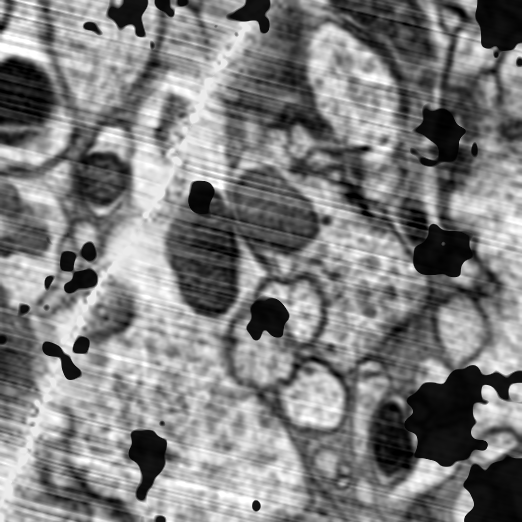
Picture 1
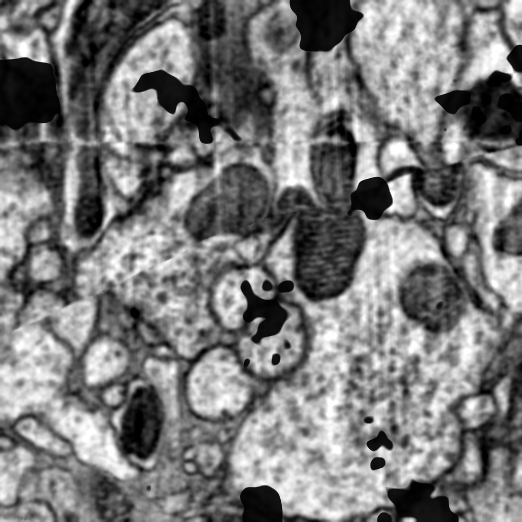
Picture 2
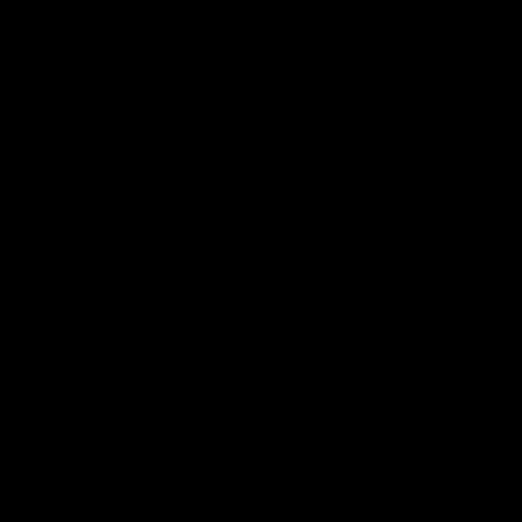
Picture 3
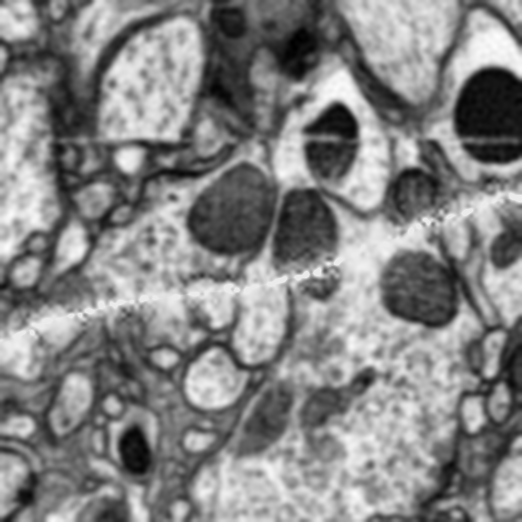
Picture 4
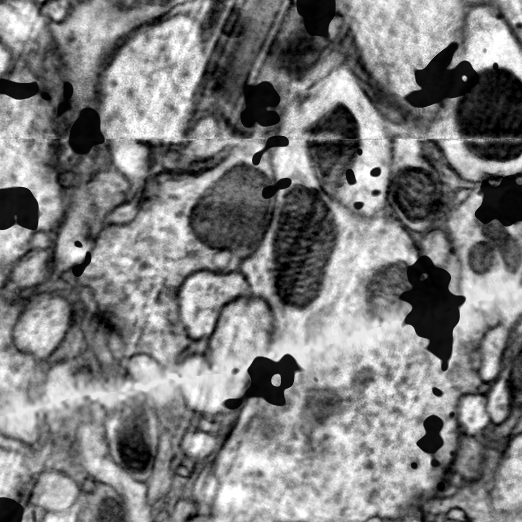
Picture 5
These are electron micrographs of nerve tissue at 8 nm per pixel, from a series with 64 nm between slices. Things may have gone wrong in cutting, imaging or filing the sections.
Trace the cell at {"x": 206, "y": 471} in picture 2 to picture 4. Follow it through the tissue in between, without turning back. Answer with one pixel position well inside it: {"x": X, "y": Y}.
{"x": 196, "y": 442}

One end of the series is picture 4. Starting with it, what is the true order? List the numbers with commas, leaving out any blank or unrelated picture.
4, 5, 1, 2

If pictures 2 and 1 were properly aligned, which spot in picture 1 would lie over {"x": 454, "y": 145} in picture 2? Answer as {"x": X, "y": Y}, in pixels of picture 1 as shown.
{"x": 56, "y": 130}

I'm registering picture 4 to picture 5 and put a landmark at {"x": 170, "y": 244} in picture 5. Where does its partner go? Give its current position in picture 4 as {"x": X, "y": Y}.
{"x": 170, "y": 245}

